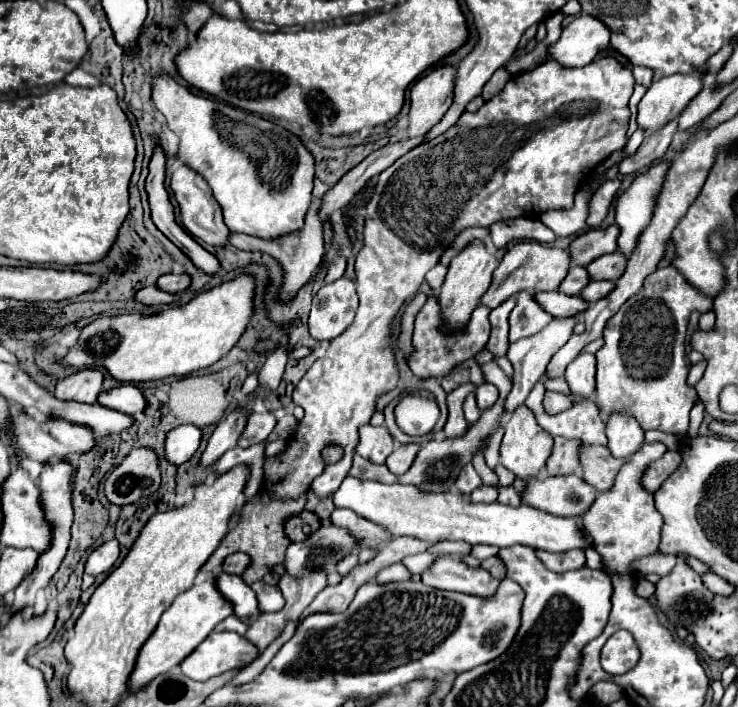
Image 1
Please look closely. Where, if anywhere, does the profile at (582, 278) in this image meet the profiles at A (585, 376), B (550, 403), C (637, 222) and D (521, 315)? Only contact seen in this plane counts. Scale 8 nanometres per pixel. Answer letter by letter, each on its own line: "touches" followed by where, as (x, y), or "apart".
A: apart
B: apart
C: apart
D: apart

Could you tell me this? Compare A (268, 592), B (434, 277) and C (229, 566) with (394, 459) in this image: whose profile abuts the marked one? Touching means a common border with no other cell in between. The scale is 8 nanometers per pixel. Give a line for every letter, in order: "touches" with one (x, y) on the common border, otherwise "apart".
A: apart
B: apart
C: apart

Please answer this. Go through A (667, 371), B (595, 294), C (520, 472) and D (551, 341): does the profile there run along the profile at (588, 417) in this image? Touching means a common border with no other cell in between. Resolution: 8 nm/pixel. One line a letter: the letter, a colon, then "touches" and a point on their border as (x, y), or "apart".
A: touches (598, 406)
B: apart
C: touches (537, 422)
D: touches (530, 391)

